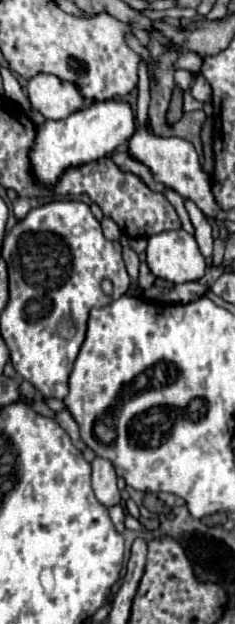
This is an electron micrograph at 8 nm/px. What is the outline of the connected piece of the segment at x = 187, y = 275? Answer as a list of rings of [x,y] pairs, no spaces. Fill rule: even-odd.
[[[181,228],[147,238],[147,266],[157,278],[181,284],[203,276],[205,258],[201,256],[195,238]]]

